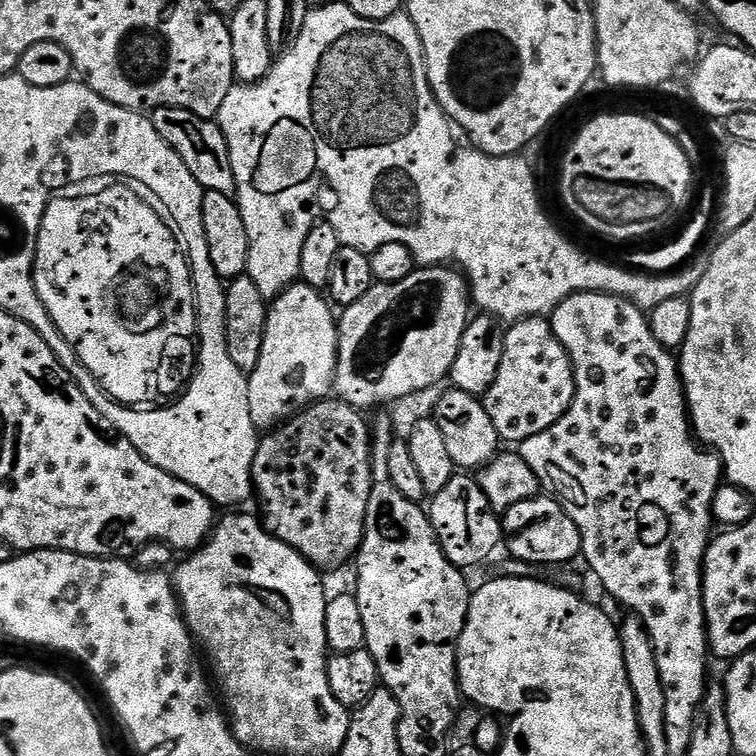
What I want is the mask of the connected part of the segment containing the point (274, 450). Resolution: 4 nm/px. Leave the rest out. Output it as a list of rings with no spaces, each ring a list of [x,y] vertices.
[[[339,398],[319,400],[317,404],[311,404],[303,412],[296,413],[291,420],[285,420],[279,428],[271,429],[261,439],[258,450],[254,454],[254,466],[252,467],[252,487],[255,499],[260,499],[260,508],[264,511],[262,523],[268,529],[268,533],[277,536],[286,546],[290,546],[298,554],[302,554],[317,569],[340,568],[344,563],[351,561],[360,550],[360,543],[364,537],[364,523],[366,522],[366,506],[370,506],[370,490],[372,489],[372,436],[370,424],[363,420],[361,409],[352,407],[346,401]]]

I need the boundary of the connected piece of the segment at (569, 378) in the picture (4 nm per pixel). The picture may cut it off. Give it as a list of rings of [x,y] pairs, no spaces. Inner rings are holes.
[[[531,316],[515,321],[512,329],[504,332],[502,366],[498,366],[498,378],[488,387],[482,399],[494,430],[498,430],[501,441],[518,446],[534,434],[542,434],[570,406],[576,393],[576,375],[566,350],[552,329],[551,319]]]

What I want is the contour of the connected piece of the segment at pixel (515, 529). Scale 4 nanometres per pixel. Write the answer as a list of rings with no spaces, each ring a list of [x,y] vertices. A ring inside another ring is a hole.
[[[541,494],[530,498],[526,502],[517,502],[514,506],[510,506],[502,513],[502,544],[506,549],[508,547],[507,555],[513,560],[521,560],[523,564],[530,564],[533,566],[539,566],[539,564],[568,564],[572,559],[581,555],[580,550],[580,535],[578,534],[578,526],[574,526],[574,522],[570,518],[570,514],[566,514],[563,504],[559,500],[553,498],[548,494]]]

